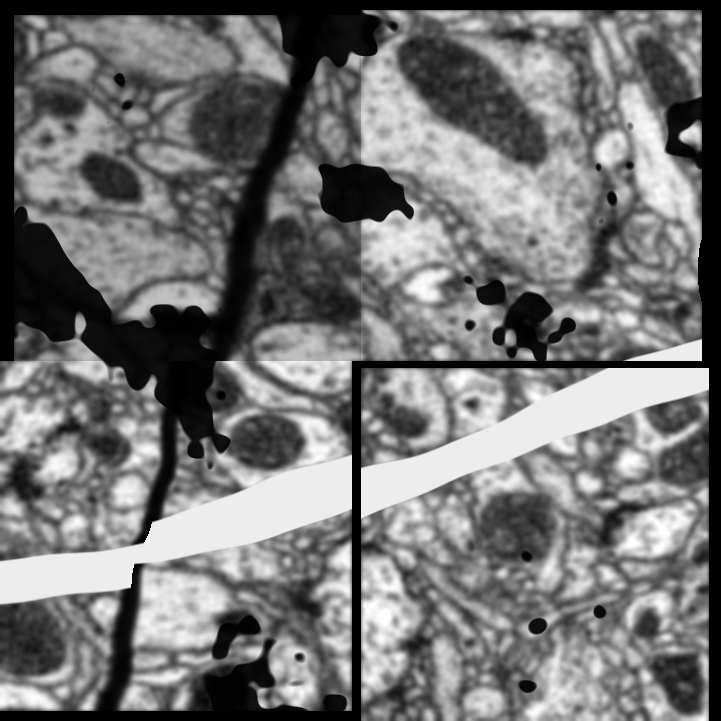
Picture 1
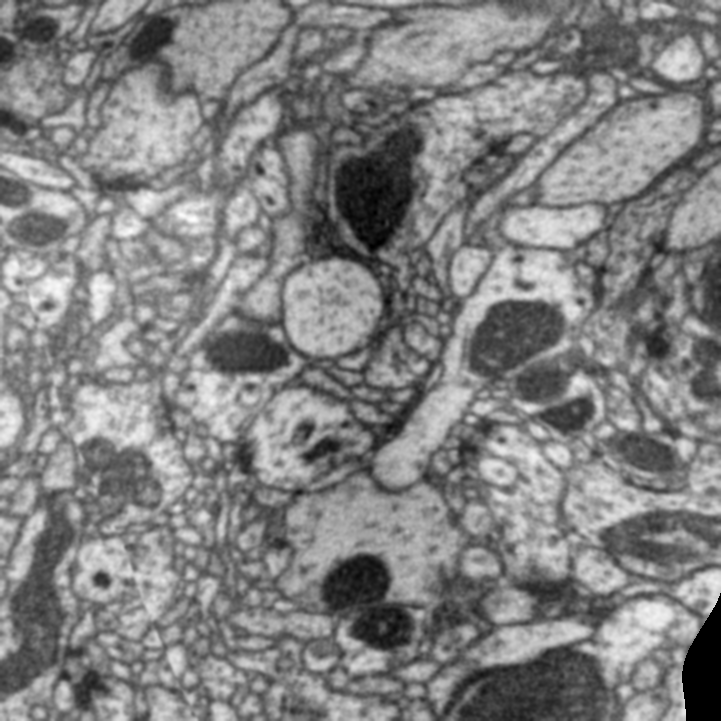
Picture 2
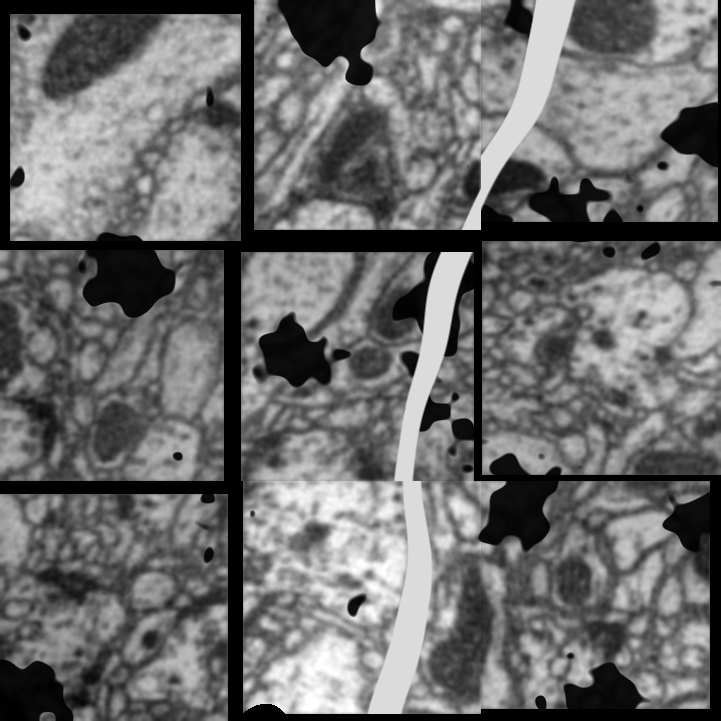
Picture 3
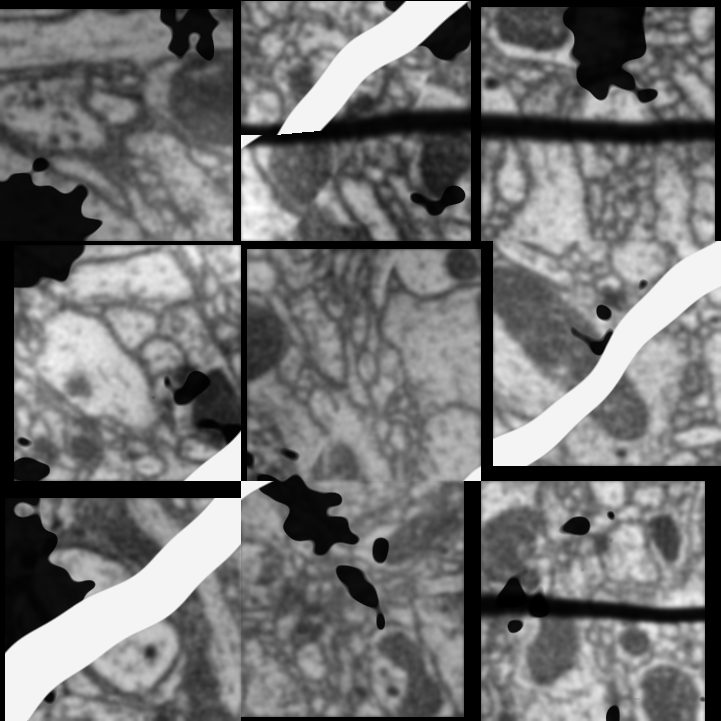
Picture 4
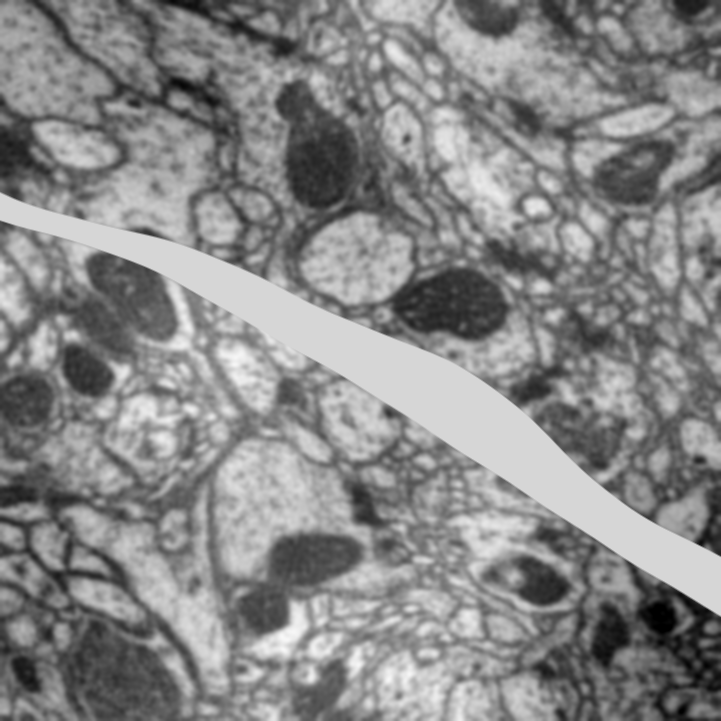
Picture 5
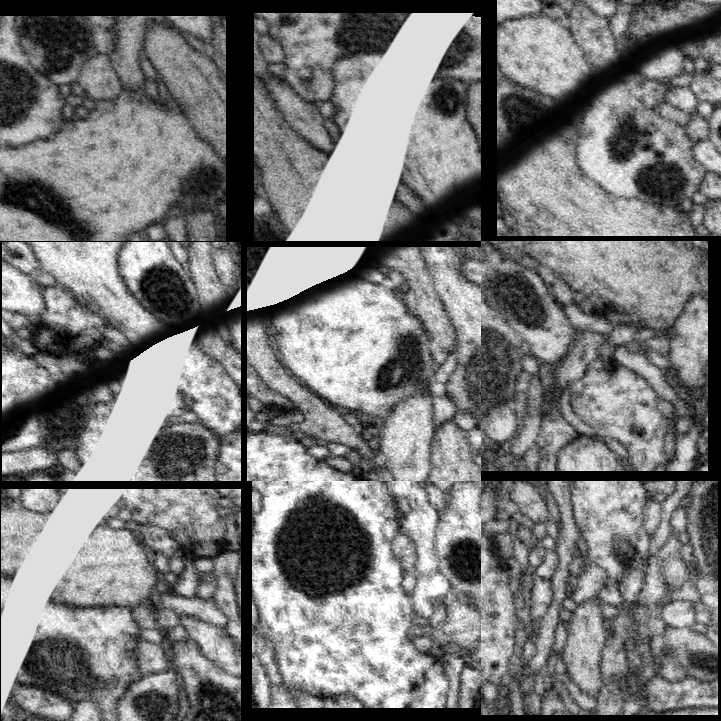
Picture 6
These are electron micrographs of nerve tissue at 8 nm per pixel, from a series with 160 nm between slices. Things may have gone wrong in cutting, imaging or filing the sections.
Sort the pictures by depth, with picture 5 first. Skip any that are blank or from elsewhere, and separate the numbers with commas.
5, 2, 4, 1, 3, 6

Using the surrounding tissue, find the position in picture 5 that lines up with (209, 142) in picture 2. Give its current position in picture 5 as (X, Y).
(441, 87)

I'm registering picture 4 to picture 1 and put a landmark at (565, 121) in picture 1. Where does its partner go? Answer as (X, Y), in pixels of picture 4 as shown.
(666, 408)

